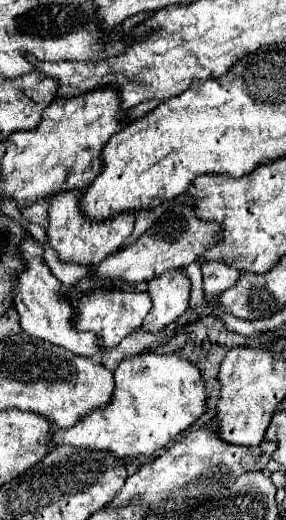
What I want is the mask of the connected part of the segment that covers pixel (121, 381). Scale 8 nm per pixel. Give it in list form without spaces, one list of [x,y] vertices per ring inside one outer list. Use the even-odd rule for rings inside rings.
[[[138,353],[126,357],[114,371],[116,389],[106,409],[96,409],[70,429],[54,433],[54,445],[76,445],[86,449],[112,451],[118,457],[150,455],[166,447],[176,435],[188,429],[206,413],[208,391],[200,369],[178,355]]]

